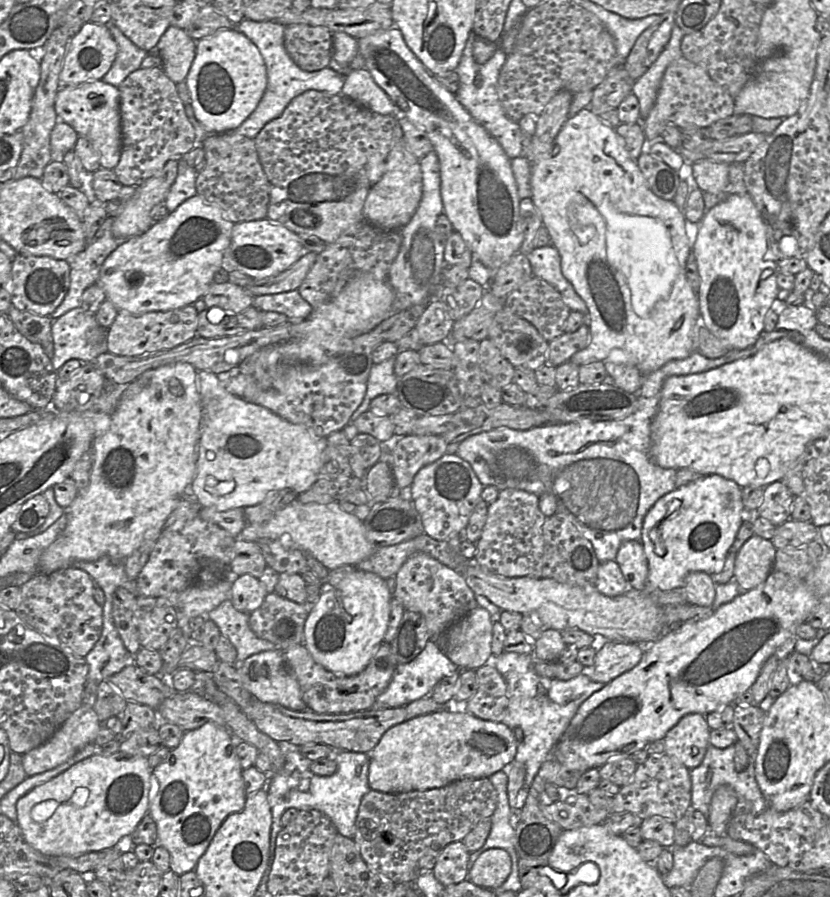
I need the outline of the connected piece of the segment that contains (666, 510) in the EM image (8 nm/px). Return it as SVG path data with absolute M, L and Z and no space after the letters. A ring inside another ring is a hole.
M719 474L702 476L659 498L646 514L640 542L648 561L648 585L668 591L682 586L690 572L719 572L743 523L741 487Z

